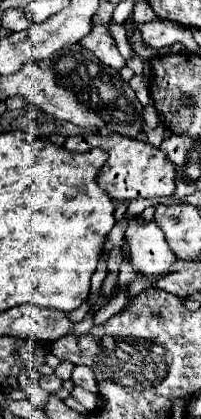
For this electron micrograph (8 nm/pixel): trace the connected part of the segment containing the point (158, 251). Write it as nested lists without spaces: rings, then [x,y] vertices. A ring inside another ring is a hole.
[[[128,221],[126,241],[130,245],[132,265],[140,269],[142,275],[160,277],[176,263],[176,257],[156,221]]]

